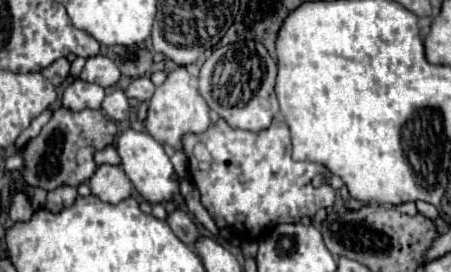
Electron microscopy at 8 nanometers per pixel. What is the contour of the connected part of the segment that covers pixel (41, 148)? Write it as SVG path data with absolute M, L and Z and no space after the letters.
M60 107L52 113L50 121L42 127L40 135L24 147L24 183L42 187L46 191L56 189L58 185L72 185L78 187L80 183L88 181L96 171L94 153L112 145L118 129L112 119L108 119L102 111L70 111Z

